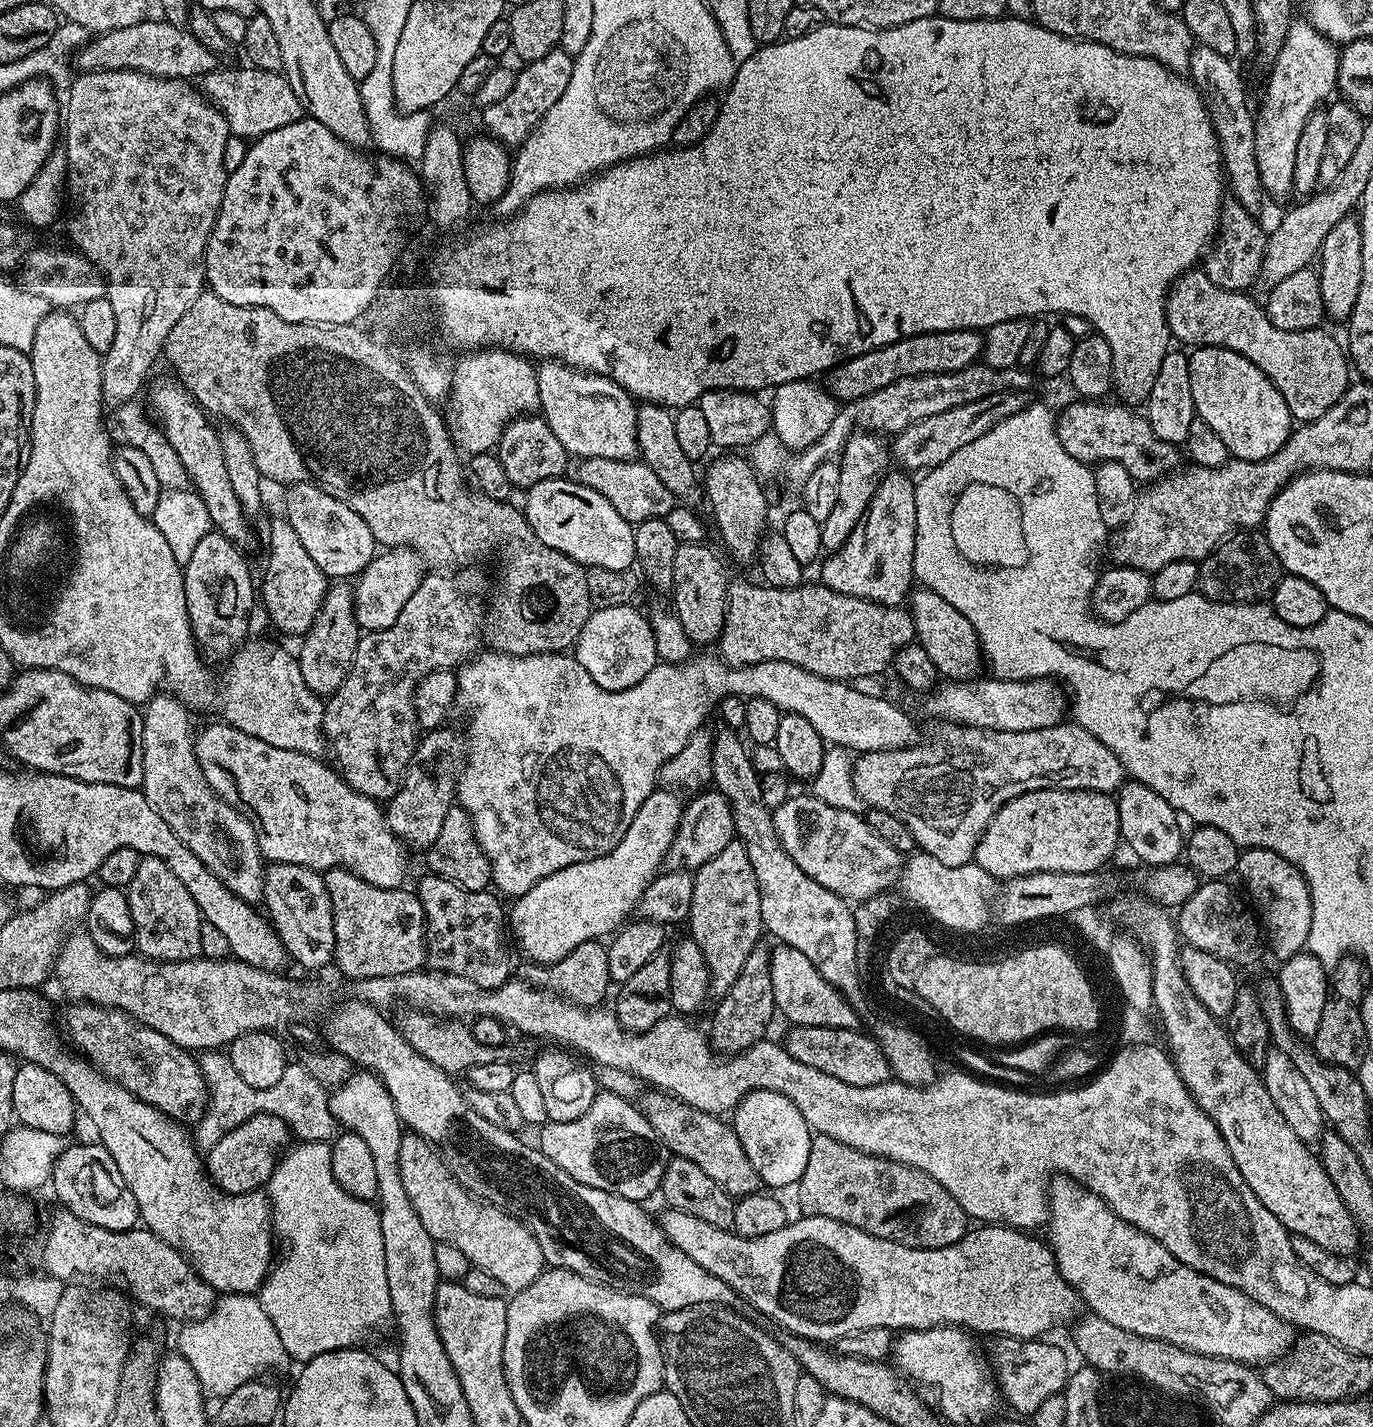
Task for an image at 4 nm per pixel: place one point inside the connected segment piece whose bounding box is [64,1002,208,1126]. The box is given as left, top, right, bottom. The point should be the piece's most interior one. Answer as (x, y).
(157, 1071)

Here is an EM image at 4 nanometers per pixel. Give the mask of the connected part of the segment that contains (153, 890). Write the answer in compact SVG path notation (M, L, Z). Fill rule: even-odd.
M141 858L134 882L130 882L126 891L130 902L130 918L134 918L135 951L143 959L161 964L177 964L183 960L197 959L201 955L202 917L198 906L194 898L190 898L190 890L182 886L182 878L174 875L174 870L170 870L162 858Z

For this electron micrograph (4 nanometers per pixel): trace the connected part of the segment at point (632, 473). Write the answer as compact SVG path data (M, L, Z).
M577 456L569 459L566 476L582 486L590 486L590 490L598 490L598 494L602 494L602 498L606 498L606 502L610 502L610 506L614 506L614 510L634 526L650 518L662 518L678 504L676 497L658 479L658 474L654 474L654 470L639 458L615 460Z

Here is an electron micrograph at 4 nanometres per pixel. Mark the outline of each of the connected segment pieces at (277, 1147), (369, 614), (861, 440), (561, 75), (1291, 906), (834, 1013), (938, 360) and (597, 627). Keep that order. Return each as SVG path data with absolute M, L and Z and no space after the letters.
M271 1118L250 1120L247 1124L243 1124L242 1127L234 1129L230 1134L226 1134L226 1138L222 1138L222 1142L217 1142L213 1148L207 1149L206 1171L212 1183L221 1192L227 1192L229 1196L237 1196L238 1194L263 1189L270 1177L272 1177L272 1169L276 1167L282 1153L289 1147L288 1140L290 1141L289 1129L280 1121Z
M389 548L372 557L354 584L356 621L364 632L386 630L394 626L394 622L398 622L402 606L410 602L410 594L414 594L414 590L418 590L420 585L420 567L420 557L410 548Z
M857 430L852 437L844 443L838 463L838 500L834 502L834 511L824 519L820 525L822 530L822 549L825 553L831 554L844 545L846 538L858 524L880 485L881 476L885 475L890 468L890 448L883 435Z
M563 50L546 54L546 58L527 61L517 71L514 90L510 90L510 94L506 94L502 102L494 102L494 106L483 109L483 131L505 146L523 144L525 138L535 130L536 125L542 122L546 110L550 110L550 106L554 106L554 102L562 98L562 90L566 90L570 82L573 63L573 57Z
M1246 848L1241 851L1240 857L1238 858L1236 872L1238 876L1244 879L1245 886L1260 899L1260 908L1264 911L1262 924L1266 929L1266 940L1270 945L1270 952L1272 948L1273 954L1277 956L1277 961L1283 962L1289 960L1296 953L1305 951L1308 943L1308 935L1310 934L1312 899L1310 898L1310 890L1306 886L1306 878L1302 878L1300 871L1290 862L1286 862L1286 858L1282 858L1282 854L1274 854L1274 850Z
M777 943L771 949L770 982L774 985L774 1002L777 1013L785 1016L792 1026L830 1026L831 1028L856 1028L856 1012L853 1001L846 999L837 988L832 988L806 954L794 950L794 946Z
M975 328L966 330L942 330L927 332L917 336L907 336L893 344L870 350L866 354L852 356L836 365L826 376L826 387L829 394L838 402L851 402L866 398L898 378L925 376L939 372L953 372L969 368L981 359L984 347L984 332Z
M632 604L597 608L588 616L586 626L582 626L578 634L574 655L598 686L611 692L626 690L642 682L658 662L651 619L643 616Z

